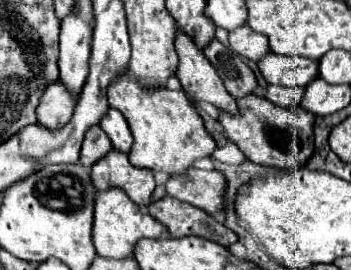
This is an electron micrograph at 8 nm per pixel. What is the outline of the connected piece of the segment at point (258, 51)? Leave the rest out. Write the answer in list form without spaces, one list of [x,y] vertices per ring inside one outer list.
[[[247,25],[229,33],[229,45],[235,53],[239,53],[251,61],[259,61],[261,57],[265,57],[271,51],[267,37],[263,37],[261,33],[255,33]]]

